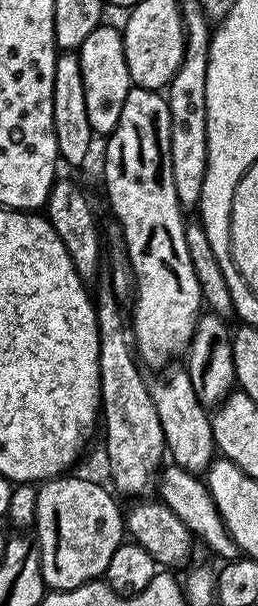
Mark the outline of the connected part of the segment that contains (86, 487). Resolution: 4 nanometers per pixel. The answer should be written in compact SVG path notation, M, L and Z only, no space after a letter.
M63 475L53 478L38 489L34 525L38 529L36 544L42 560L42 578L47 590L75 589L103 576L112 555L124 544L124 509L114 502L115 494L105 485L97 485L86 477Z

